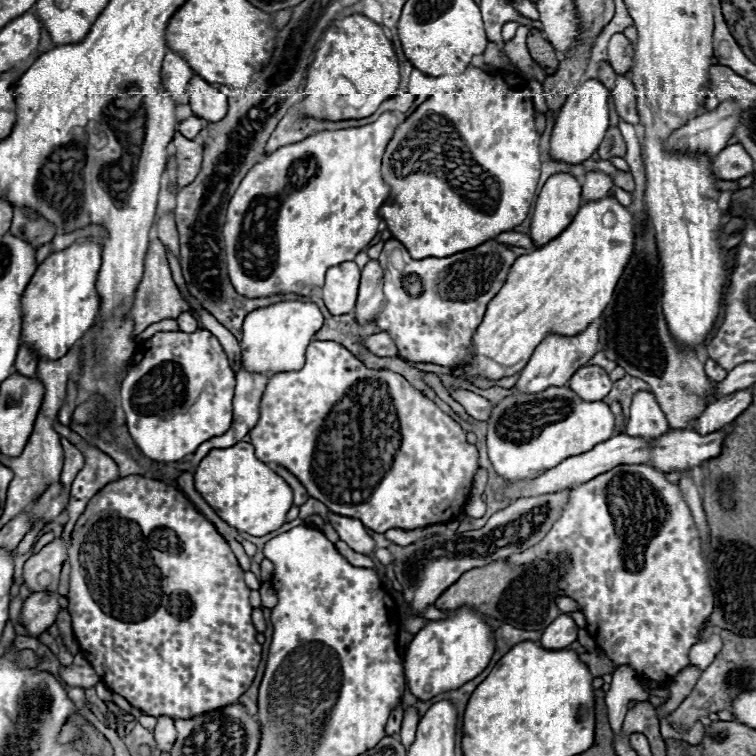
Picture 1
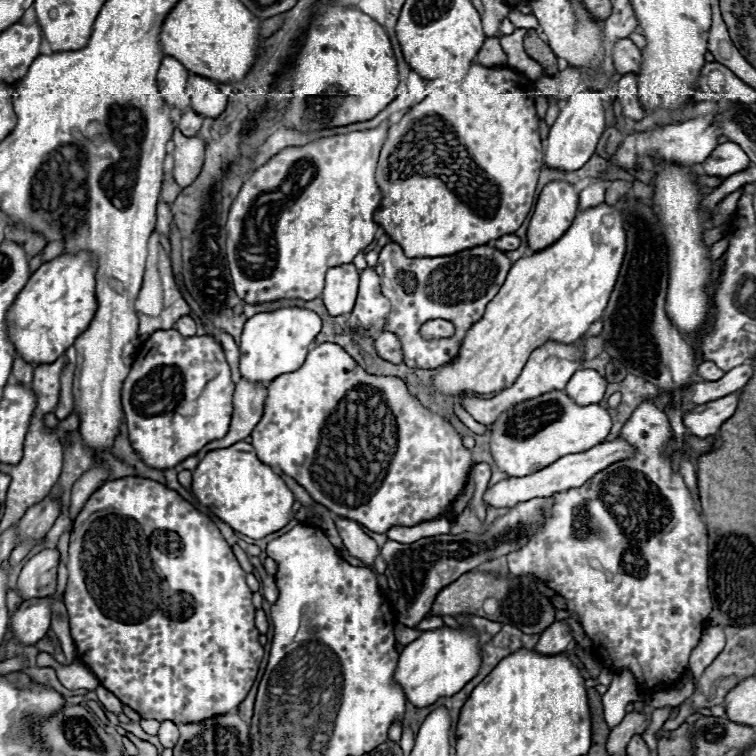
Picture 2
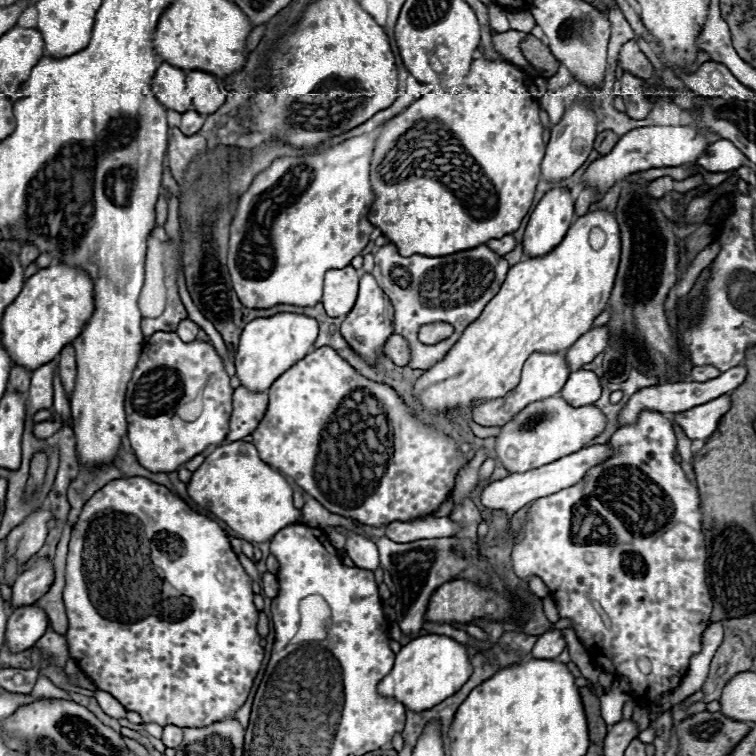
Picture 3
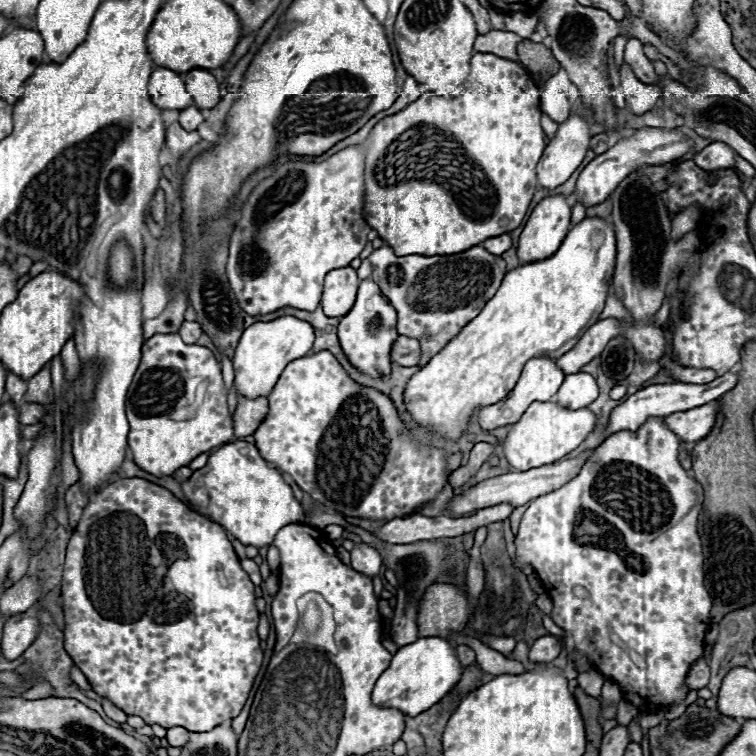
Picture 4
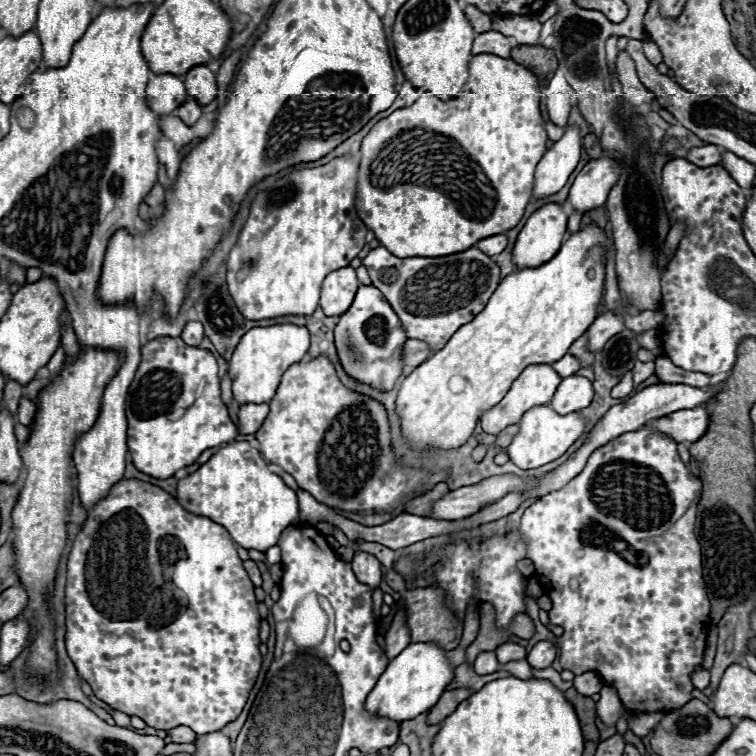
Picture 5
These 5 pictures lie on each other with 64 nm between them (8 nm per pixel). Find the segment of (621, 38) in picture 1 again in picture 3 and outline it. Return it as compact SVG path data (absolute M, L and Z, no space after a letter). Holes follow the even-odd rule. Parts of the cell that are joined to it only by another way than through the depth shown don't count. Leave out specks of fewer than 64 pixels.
M628 40L626 44L622 44L618 60L620 60L620 66L624 68L624 72L630 72L642 80L652 76L650 60L640 52L640 48L636 46L634 40Z

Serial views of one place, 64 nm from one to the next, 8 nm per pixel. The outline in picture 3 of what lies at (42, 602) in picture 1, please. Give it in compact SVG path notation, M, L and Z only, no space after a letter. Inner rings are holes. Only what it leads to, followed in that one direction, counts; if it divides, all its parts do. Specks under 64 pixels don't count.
M32 604L16 608L8 618L6 642L12 652L28 650L44 636L46 628L48 628L48 616L40 606Z

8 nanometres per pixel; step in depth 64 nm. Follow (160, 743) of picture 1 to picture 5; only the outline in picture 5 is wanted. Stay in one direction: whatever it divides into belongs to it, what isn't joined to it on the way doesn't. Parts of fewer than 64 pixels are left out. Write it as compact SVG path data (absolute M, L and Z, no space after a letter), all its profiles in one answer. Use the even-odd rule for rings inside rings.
M186 726L172 728L168 736L170 736L170 740L172 740L174 744L190 744L190 742L196 740L196 734L194 734L190 728L186 728Z

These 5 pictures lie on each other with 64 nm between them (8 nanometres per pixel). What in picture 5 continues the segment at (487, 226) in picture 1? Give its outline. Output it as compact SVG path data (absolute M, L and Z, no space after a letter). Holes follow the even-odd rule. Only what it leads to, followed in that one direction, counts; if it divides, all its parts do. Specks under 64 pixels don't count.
M476 54L470 60L470 78L456 98L442 100L422 94L412 106L380 120L362 140L358 216L398 258L434 258L468 250L484 238L512 230L522 220L532 198L536 162L546 152L546 140L536 76L514 60Z

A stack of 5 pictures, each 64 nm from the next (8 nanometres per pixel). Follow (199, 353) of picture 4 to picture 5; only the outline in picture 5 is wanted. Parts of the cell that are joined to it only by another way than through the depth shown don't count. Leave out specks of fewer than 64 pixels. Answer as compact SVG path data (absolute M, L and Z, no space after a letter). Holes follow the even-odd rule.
M154 338L142 346L142 362L136 372L136 378L130 384L128 398L126 398L126 416L128 416L128 450L132 454L134 466L150 474L154 478L170 478L174 476L180 468L190 466L196 462L196 458L208 450L222 446L230 440L236 438L236 426L228 416L226 404L220 398L220 378L218 378L218 364L216 358L210 350L198 348L198 346L188 346L182 342L182 338ZM198 384L206 384L202 392L198 392ZM174 410L186 410L182 418L170 420L170 414Z

